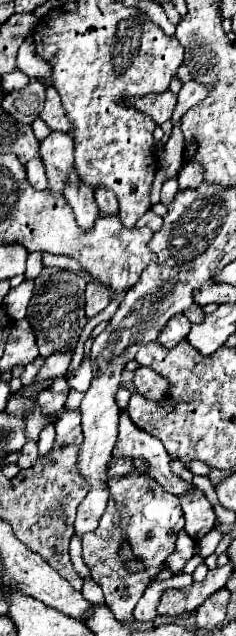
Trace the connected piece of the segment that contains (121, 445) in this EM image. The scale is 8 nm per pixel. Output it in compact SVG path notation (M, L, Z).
M120 413L118 441L114 445L112 455L142 459L148 465L148 473L172 495L186 495L188 491L194 489L192 483L188 483L180 475L172 473L170 455L166 453L162 441L140 431L124 413Z

